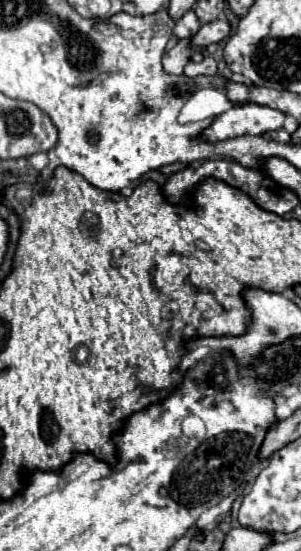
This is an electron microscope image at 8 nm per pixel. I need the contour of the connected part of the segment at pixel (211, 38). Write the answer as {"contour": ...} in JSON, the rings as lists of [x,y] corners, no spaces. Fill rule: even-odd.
{"contour":[[[214,20],[208,24],[202,24],[198,34],[192,36],[192,46],[208,46],[208,44],[216,44],[224,38],[228,38],[230,34],[230,22],[224,20]]]}

